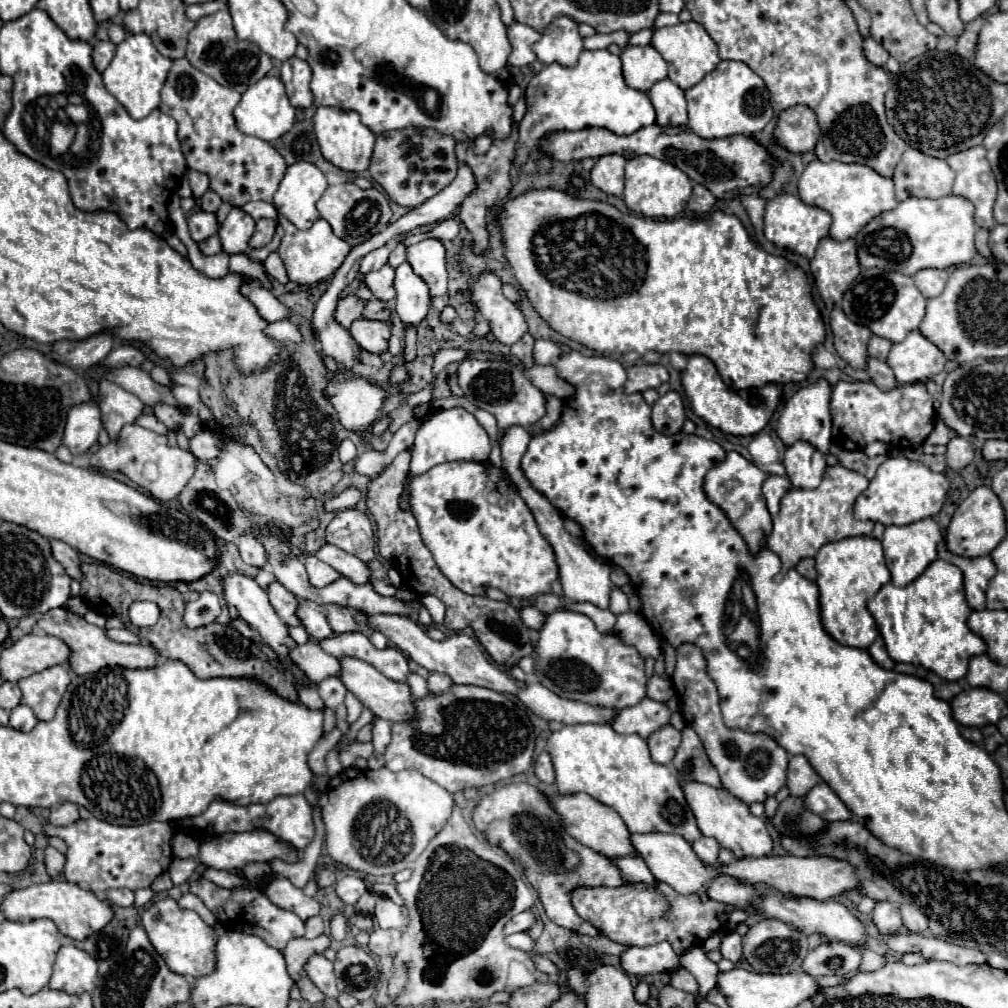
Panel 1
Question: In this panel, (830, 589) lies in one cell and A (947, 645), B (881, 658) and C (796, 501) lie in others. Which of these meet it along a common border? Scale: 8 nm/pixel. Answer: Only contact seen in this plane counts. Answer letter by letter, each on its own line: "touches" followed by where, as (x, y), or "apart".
A: touches (869, 611)
B: touches (872, 642)
C: touches (840, 540)

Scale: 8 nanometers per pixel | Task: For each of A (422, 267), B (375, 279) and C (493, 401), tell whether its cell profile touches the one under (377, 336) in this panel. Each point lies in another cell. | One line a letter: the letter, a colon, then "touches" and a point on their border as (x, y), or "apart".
A: apart
B: apart
C: apart

